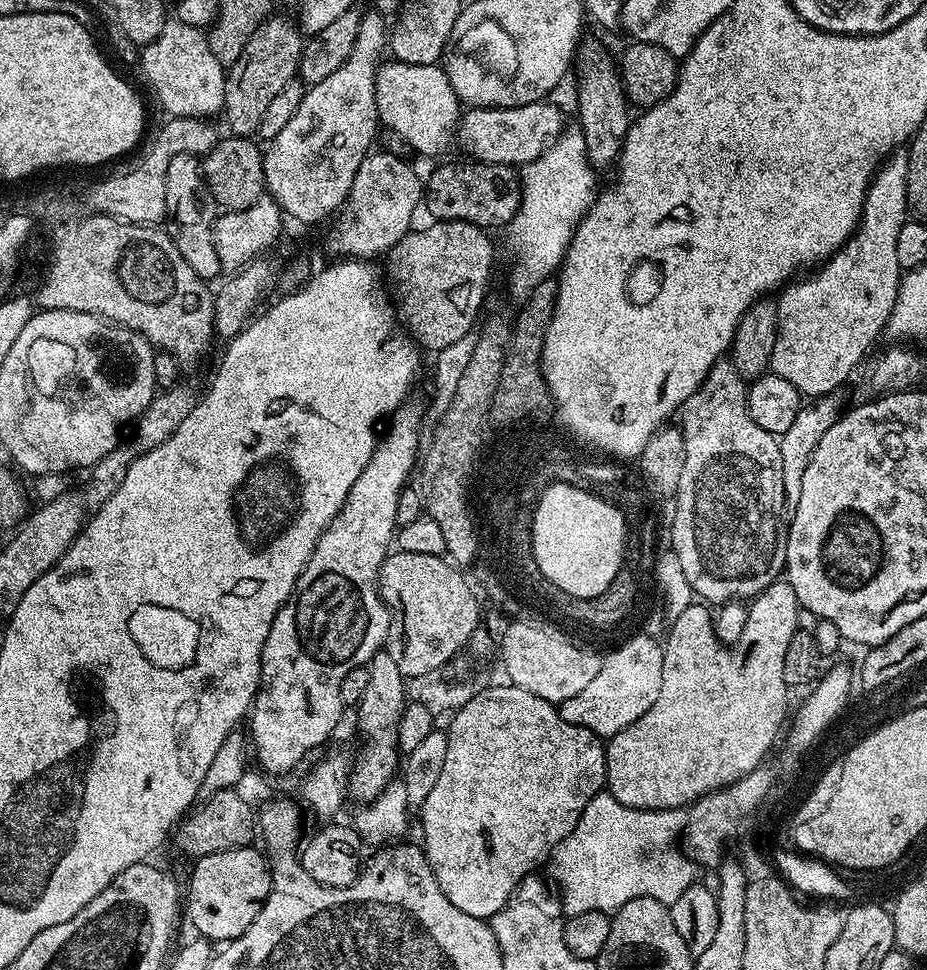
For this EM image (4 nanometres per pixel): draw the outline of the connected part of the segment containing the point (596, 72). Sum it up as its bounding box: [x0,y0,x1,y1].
[574,38,630,170]

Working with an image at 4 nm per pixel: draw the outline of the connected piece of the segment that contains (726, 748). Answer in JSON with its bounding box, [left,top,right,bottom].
[604,578,802,810]

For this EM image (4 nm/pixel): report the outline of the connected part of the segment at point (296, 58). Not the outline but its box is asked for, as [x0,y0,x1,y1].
[222,16,306,137]

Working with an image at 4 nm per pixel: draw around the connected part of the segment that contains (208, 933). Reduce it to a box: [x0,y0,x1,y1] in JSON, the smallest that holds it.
[186,846,272,942]

